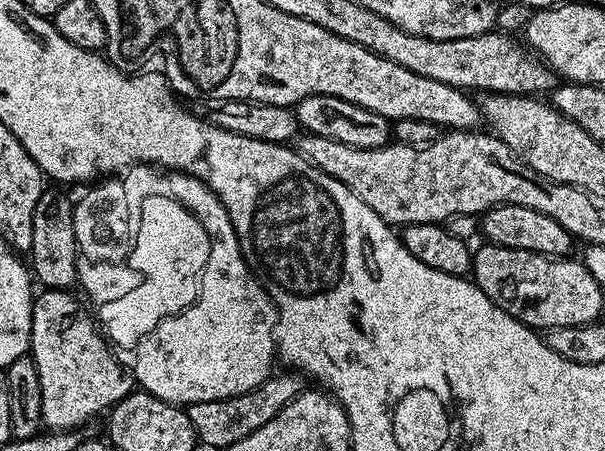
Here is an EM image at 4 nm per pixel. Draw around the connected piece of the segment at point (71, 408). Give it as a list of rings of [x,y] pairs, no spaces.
[[[43,289],[32,308],[28,354],[40,376],[42,424],[54,432],[82,428],[89,418],[127,398],[136,386],[134,375],[118,361],[91,311],[72,295],[70,290]]]

